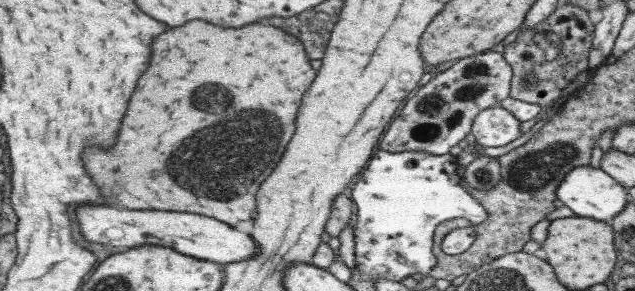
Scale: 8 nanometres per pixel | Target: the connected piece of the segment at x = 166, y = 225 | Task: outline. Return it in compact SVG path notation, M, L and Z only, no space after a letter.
M78 206L76 218L80 232L88 242L110 244L110 246L142 246L142 244L160 244L170 246L182 254L192 254L208 260L212 264L224 266L234 262L243 262L253 258L260 251L260 245L251 234L240 232L228 223L216 218L188 214L188 212L156 212L156 210L118 210L112 206Z

